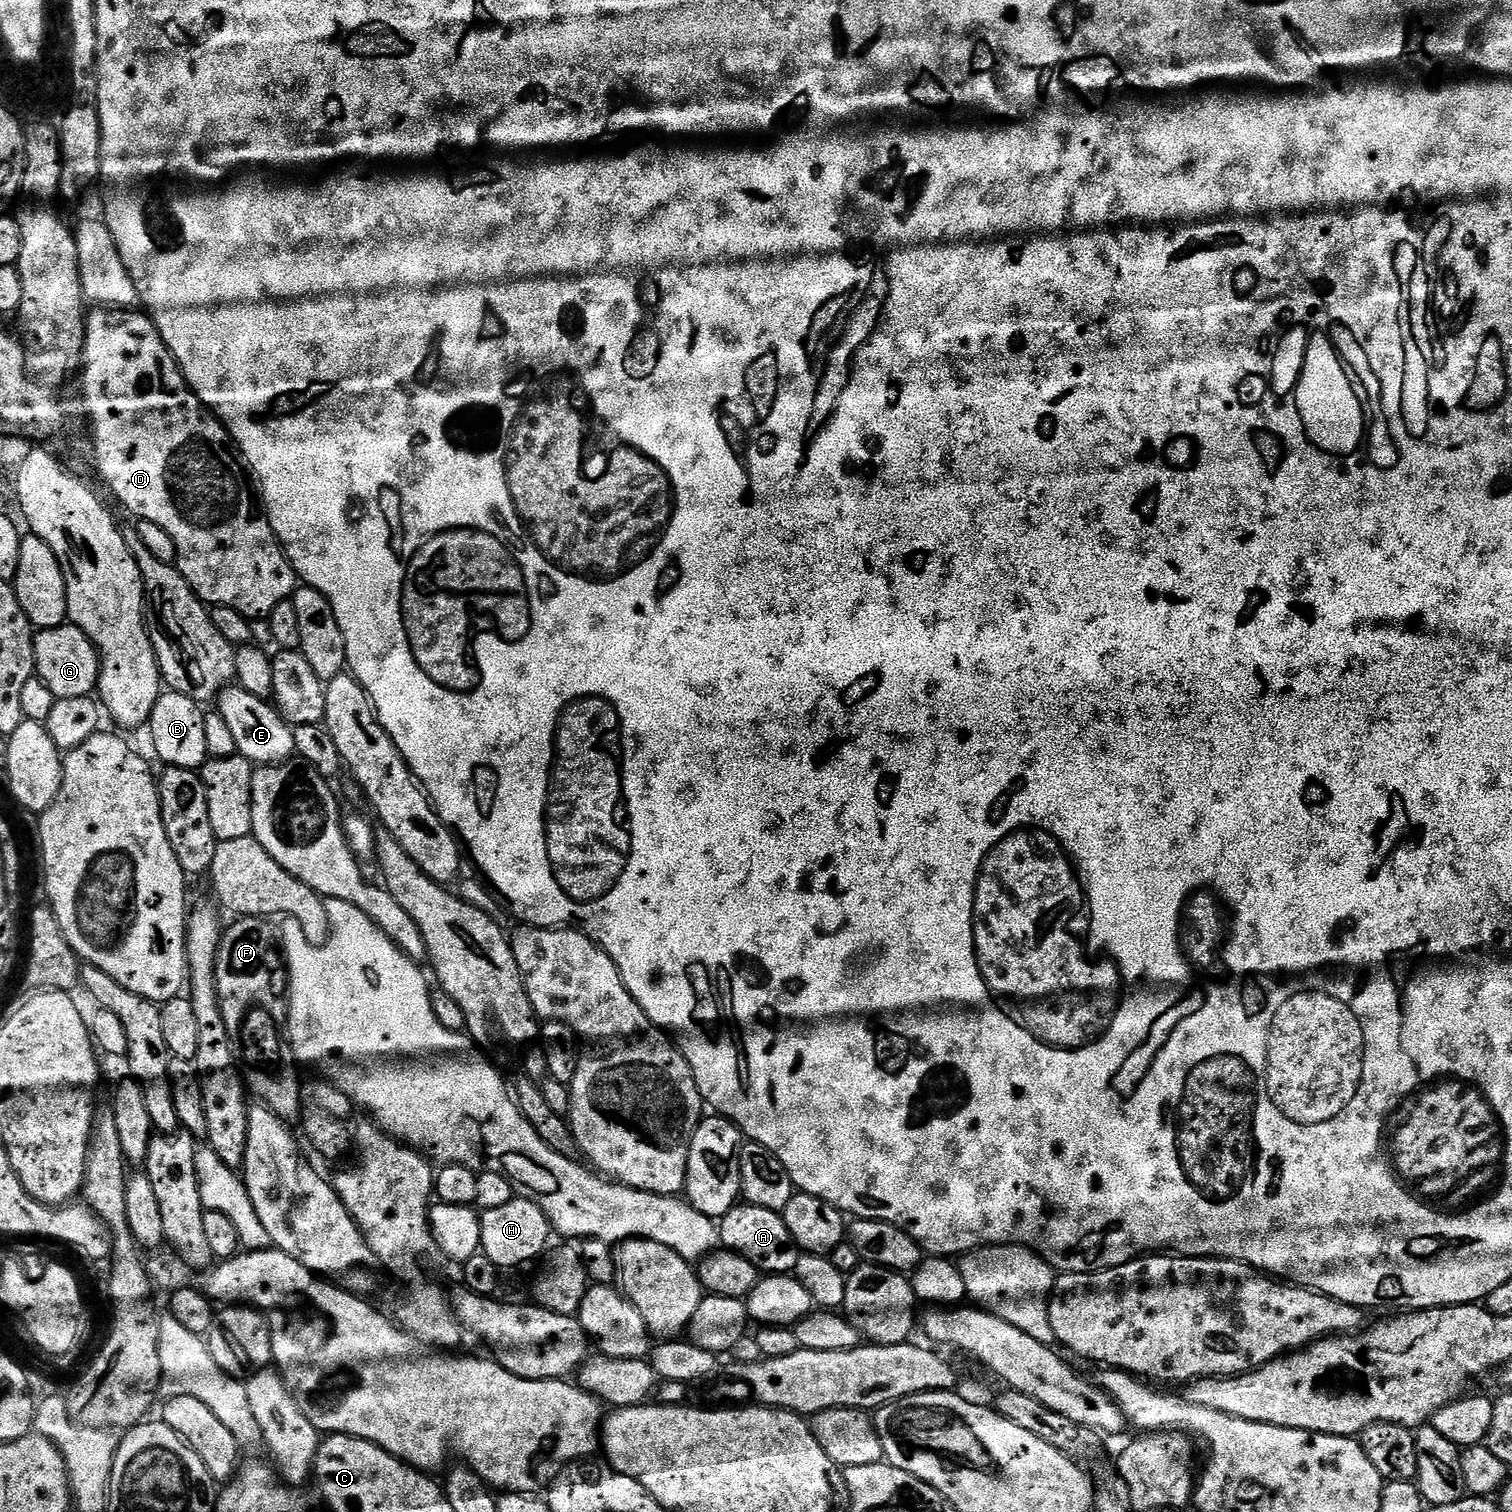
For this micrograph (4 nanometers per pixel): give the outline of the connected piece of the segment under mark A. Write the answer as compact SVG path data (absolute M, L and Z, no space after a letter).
M747 1202L737 1203L725 1216L719 1217L718 1240L731 1252L742 1254L742 1258L754 1262L754 1266L764 1274L795 1273L796 1263L802 1254L794 1238L790 1238L790 1230L786 1230L786 1222L781 1213Z

